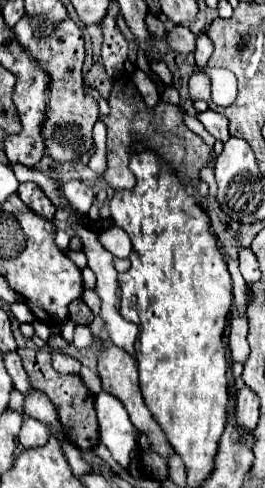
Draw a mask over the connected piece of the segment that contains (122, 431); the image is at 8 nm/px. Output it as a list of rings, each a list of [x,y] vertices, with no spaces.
[[[105,391],[95,397],[95,411],[99,421],[99,441],[107,445],[111,455],[119,465],[128,470],[131,467],[131,451],[137,449],[135,425],[131,425],[127,411],[121,401]]]

